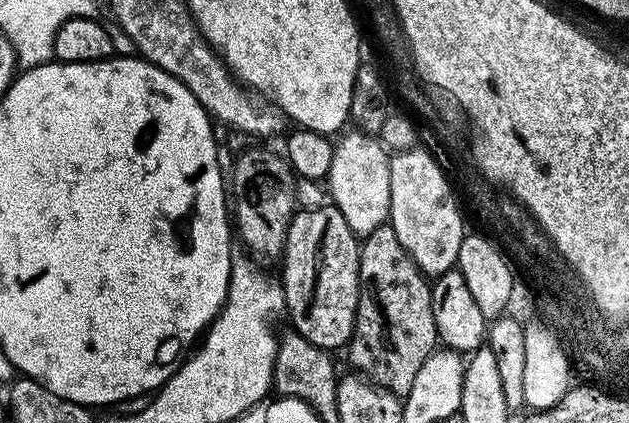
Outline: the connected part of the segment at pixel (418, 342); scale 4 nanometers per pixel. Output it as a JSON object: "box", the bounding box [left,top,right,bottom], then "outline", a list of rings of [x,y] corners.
{"box":[348,223,440,397],"outline":[[[389,223],[378,226],[363,238],[358,256],[360,281],[363,285],[358,298],[358,321],[348,344],[350,363],[354,366],[351,368],[384,390],[405,397],[412,389],[412,381],[416,381],[416,373],[420,373],[420,365],[430,359],[440,343],[436,317],[432,317],[432,287],[427,276],[423,275],[416,265],[416,261],[412,261],[410,254],[400,244],[400,239],[396,237],[395,230]]]}

